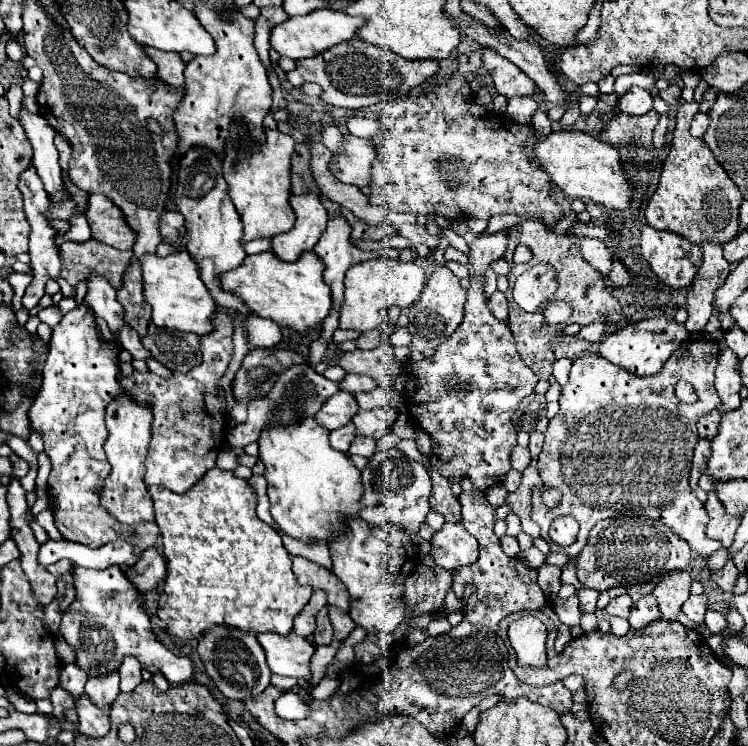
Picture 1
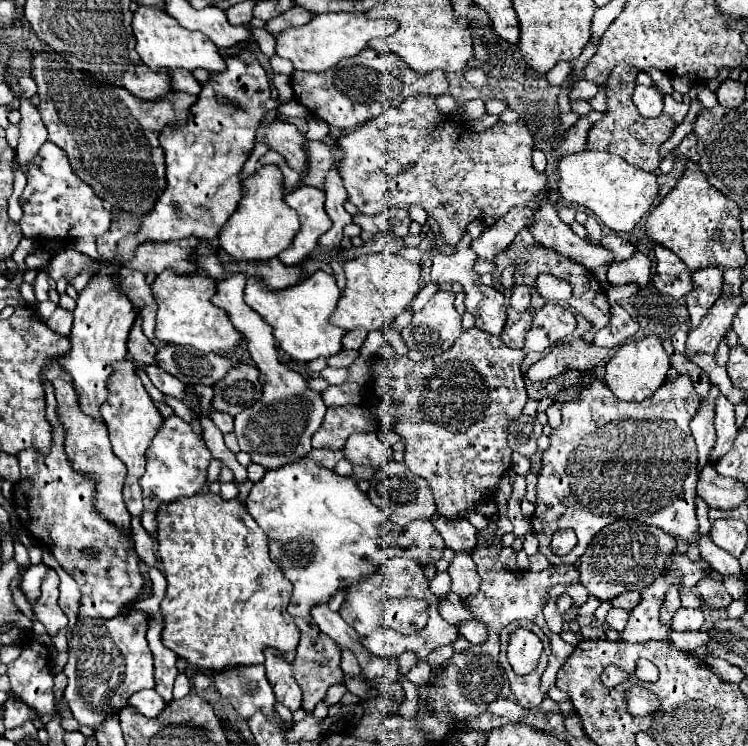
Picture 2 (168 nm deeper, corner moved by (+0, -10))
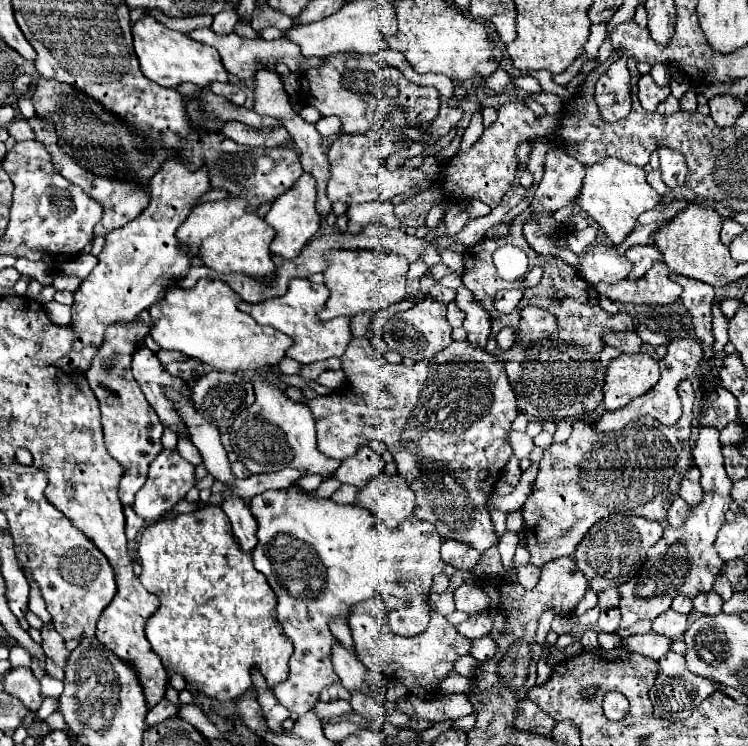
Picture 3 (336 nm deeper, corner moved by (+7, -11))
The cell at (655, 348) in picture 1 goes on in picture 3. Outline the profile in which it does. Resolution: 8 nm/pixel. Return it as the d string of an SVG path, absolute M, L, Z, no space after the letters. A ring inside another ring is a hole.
M626 353L610 361L604 377L604 409L616 411L658 383L658 361L650 353Z

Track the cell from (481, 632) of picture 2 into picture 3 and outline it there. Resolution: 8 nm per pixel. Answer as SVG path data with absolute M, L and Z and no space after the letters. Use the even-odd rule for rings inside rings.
M486 635L482 639L472 639L472 647L470 647L470 655L478 661L484 661L484 659L490 659L496 651L496 643Z

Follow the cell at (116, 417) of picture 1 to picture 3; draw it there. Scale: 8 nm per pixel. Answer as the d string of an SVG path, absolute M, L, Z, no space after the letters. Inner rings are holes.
M132 321L124 327L108 327L108 339L104 339L104 347L92 359L92 367L88 369L86 381L98 399L100 413L102 413L102 429L108 453L124 467L124 475L120 481L120 501L122 505L134 503L134 493L144 485L148 463L160 453L160 437L162 437L162 423L150 403L144 399L140 385L132 377L130 357L136 349L136 343L142 343L148 333L148 325Z

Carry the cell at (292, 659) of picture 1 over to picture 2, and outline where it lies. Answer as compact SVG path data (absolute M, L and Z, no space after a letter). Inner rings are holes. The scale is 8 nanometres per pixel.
M273 648L265 650L265 670L267 680L271 682L271 688L275 692L275 698L285 704L291 712L301 708L301 690L297 682L291 678L291 664Z

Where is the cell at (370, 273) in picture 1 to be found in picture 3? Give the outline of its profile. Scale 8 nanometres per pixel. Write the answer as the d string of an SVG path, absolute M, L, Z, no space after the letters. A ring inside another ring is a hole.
M330 251L328 253L328 269L324 271L326 287L330 289L330 297L324 305L324 309L318 313L320 319L328 321L334 317L354 317L358 313L376 313L382 309L388 309L390 305L404 301L406 297L406 273L408 273L408 261L406 257L392 253L392 251Z

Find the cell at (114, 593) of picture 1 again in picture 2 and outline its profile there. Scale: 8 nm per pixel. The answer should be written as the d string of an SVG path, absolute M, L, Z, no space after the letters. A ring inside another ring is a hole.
M131 610L127 616L115 616L113 620L81 622L79 630L81 632L69 640L69 660L63 670L69 680L65 700L79 724L95 728L101 726L107 716L131 706L127 702L131 694L155 688L153 654L145 640L147 618L141 610Z

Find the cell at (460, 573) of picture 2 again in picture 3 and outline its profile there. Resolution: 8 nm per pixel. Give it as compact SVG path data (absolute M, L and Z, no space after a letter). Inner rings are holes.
M462 583L454 591L454 603L458 611L480 613L488 609L488 595L476 583Z

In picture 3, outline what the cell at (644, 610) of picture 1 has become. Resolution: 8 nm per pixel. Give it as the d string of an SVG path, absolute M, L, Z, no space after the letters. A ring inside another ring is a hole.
M702 427L694 445L694 465L702 471L702 487L704 487L704 501L694 507L688 521L680 529L668 527L660 543L648 551L648 559L644 565L642 575L632 577L632 581L620 587L620 611L622 611L622 629L632 627L636 621L642 619L656 619L660 613L670 609L670 603L676 595L694 597L700 591L710 591L716 575L720 575L722 559L714 549L714 541L718 529L724 525L724 513L730 509L732 503L732 481L724 471L722 451L720 451L720 431L716 427Z

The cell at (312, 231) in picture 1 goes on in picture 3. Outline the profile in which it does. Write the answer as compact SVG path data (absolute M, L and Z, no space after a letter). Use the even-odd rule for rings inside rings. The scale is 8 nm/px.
M304 173L296 181L296 187L288 189L284 195L280 195L272 201L272 207L264 219L268 225L272 225L276 229L276 237L270 245L270 251L274 255L280 255L284 259L294 259L300 255L302 247L312 239L312 235L320 227L320 215L316 213L314 205L316 205L316 181L308 173Z

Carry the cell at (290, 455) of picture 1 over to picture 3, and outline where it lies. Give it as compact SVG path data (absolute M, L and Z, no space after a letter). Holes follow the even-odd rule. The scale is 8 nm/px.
M298 485L264 491L252 497L248 505L258 521L258 545L252 551L252 561L274 589L278 597L276 619L294 643L288 677L272 691L292 715L300 717L314 707L324 687L338 681L330 651L334 635L328 629L328 619L332 615L342 615L346 619L352 603L380 597L394 633L408 637L426 629L430 621L426 599L434 575L444 573L444 561L440 559L442 537L436 535L432 523L418 517L404 519L396 529L378 529L380 521L376 515L370 515L368 509L314 497ZM352 551L384 551L380 553L384 559L358 561Z

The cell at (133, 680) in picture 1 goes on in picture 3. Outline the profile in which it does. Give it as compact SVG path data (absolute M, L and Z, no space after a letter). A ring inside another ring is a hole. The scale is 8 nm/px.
M162 699L158 705L154 705L154 707L146 713L146 725L156 725L156 723L160 723L160 721L164 721L164 719L176 715L176 713L178 713L178 707L172 705L170 701Z

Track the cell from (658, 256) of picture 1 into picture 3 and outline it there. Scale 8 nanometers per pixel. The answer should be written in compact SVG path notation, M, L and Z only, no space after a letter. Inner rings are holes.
M656 261L652 269L638 281L626 283L618 281L606 287L606 297L616 303L646 303L646 305L666 305L680 299L682 287L670 279L670 271L662 261Z

